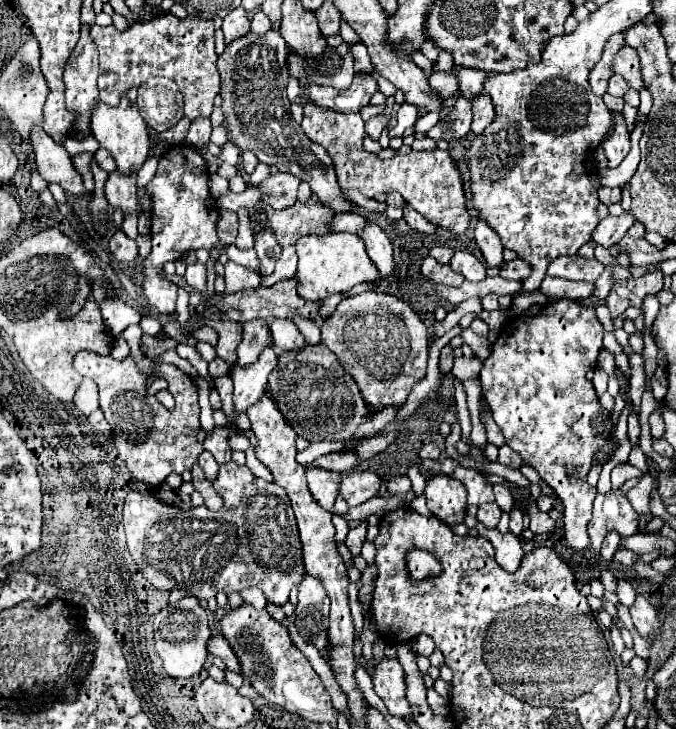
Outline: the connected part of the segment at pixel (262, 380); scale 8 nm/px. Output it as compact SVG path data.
M274 347L264 349L264 353L260 355L260 361L252 365L252 369L240 369L238 365L234 365L232 403L236 413L246 413L246 409L252 407L262 397L264 385L268 381L268 373L274 369L274 365L276 365Z

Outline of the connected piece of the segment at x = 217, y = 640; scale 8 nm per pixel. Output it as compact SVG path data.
M220 635L210 637L206 649L208 649L208 653L212 653L214 657L220 657L220 659L224 661L224 665L226 665L230 671L236 671L236 673L238 673L236 655L232 655L232 649L230 649L228 641L224 641L224 637L220 637Z

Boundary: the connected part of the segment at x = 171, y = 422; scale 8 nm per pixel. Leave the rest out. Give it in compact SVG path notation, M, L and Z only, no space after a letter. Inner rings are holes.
M88 351L76 355L74 367L80 375L94 379L94 383L98 385L100 409L104 411L104 417L112 427L112 441L116 441L118 453L130 469L132 477L140 479L146 485L158 485L170 473L184 473L196 465L198 455L204 451L196 439L200 431L198 391L196 383L184 371L180 371L176 365L158 363L151 373L144 374L130 357L124 361L114 361L112 357L100 357ZM154 375L168 382L167 389L176 399L172 411L168 411L154 395L148 393L146 382ZM188 399L190 407L184 405ZM140 407L144 407L144 415L140 415ZM138 415L140 421L148 423L138 423Z

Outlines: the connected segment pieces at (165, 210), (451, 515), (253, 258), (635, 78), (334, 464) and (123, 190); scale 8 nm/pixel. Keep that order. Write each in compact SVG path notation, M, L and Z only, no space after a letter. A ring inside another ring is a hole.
M176 145L160 157L156 177L146 185L146 191L152 197L154 211L150 215L152 251L144 261L142 287L144 287L144 297L152 305L152 309L166 315L166 313L174 313L178 287L160 277L162 265L166 261L180 259L190 249L204 247L210 251L214 247L214 243L218 241L216 237L218 207L208 191L208 165L202 159L202 155L188 145Z
M432 475L424 491L428 499L428 509L446 525L464 523L466 517L466 487L454 477Z
M228 245L228 247L226 247L226 253L228 253L228 257L230 257L232 261L236 261L238 265L244 265L244 267L260 273L260 261L258 261L258 255L256 255L254 249L250 249L250 251L240 251L240 249L236 249L234 245Z
M626 45L624 49L620 49L620 53L616 55L614 73L622 75L630 83L632 89L636 89L636 91L646 89L646 85L642 81L642 73L640 73L640 59L638 59L638 53L632 47Z
M348 451L348 453L328 453L328 455L322 455L318 459L314 459L312 463L306 465L306 469L310 467L320 467L320 469L330 469L330 471L352 471L356 465L358 465L358 455L356 451Z
M118 169L112 171L108 175L106 187L104 187L104 195L108 199L108 203L114 209L122 209L126 215L138 215L136 213L136 171L132 171L130 175L120 173Z

